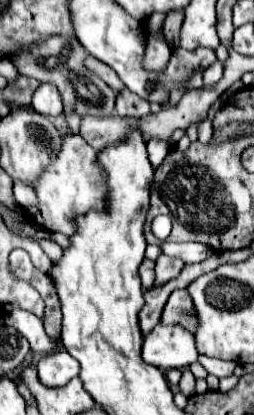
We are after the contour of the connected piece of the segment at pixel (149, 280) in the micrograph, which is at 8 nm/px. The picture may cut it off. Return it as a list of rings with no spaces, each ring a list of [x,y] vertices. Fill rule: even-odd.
[[[144,259],[140,265],[140,279],[142,279],[142,287],[150,289],[154,285],[154,261]]]

